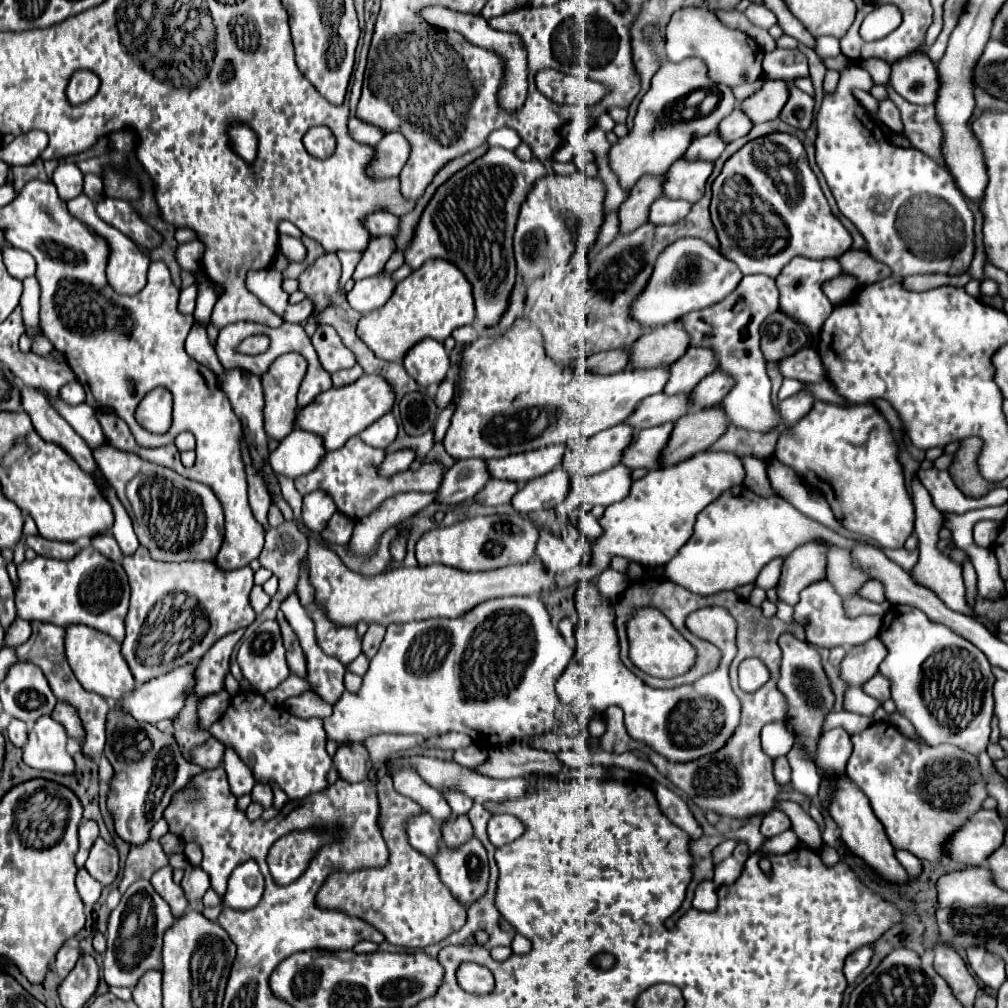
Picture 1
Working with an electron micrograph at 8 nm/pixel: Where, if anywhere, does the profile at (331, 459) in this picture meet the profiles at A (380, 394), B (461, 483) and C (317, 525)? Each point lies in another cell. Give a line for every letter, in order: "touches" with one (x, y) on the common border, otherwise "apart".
A: touches (344, 444)
B: touches (440, 481)
C: touches (327, 494)

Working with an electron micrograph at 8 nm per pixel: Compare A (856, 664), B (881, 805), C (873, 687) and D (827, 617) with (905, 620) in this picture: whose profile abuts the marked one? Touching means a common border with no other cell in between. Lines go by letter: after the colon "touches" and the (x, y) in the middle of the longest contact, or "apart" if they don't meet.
A: touches (886, 654)
B: touches (949, 744)
C: touches (889, 680)
D: touches (880, 626)

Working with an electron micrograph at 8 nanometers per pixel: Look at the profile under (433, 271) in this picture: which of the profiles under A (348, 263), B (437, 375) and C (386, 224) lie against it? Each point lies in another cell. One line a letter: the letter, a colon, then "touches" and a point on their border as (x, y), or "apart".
A: apart
B: touches (418, 342)
C: apart

